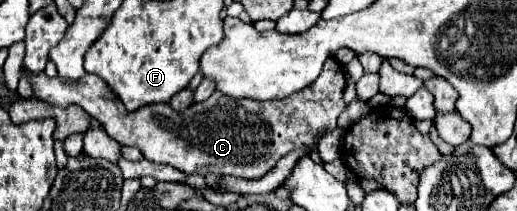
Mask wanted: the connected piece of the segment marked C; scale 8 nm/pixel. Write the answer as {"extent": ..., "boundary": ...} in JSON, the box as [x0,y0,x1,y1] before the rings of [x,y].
{"extent":[28,58,346,180],"boundary":[[[328,58],[312,86],[306,86],[300,94],[292,94],[292,98],[282,98],[280,102],[248,102],[246,98],[224,98],[224,94],[214,92],[208,100],[192,104],[188,110],[178,112],[178,116],[168,104],[150,104],[136,112],[126,112],[120,98],[116,98],[108,84],[94,74],[86,74],[80,82],[60,76],[48,78],[44,72],[28,76],[40,100],[62,108],[78,104],[96,118],[118,144],[140,148],[146,160],[168,164],[184,174],[200,176],[216,174],[244,180],[262,178],[288,152],[300,148],[316,150],[316,132],[320,128],[332,132],[340,112],[346,108],[342,100],[346,78],[342,66],[334,58]]]}

